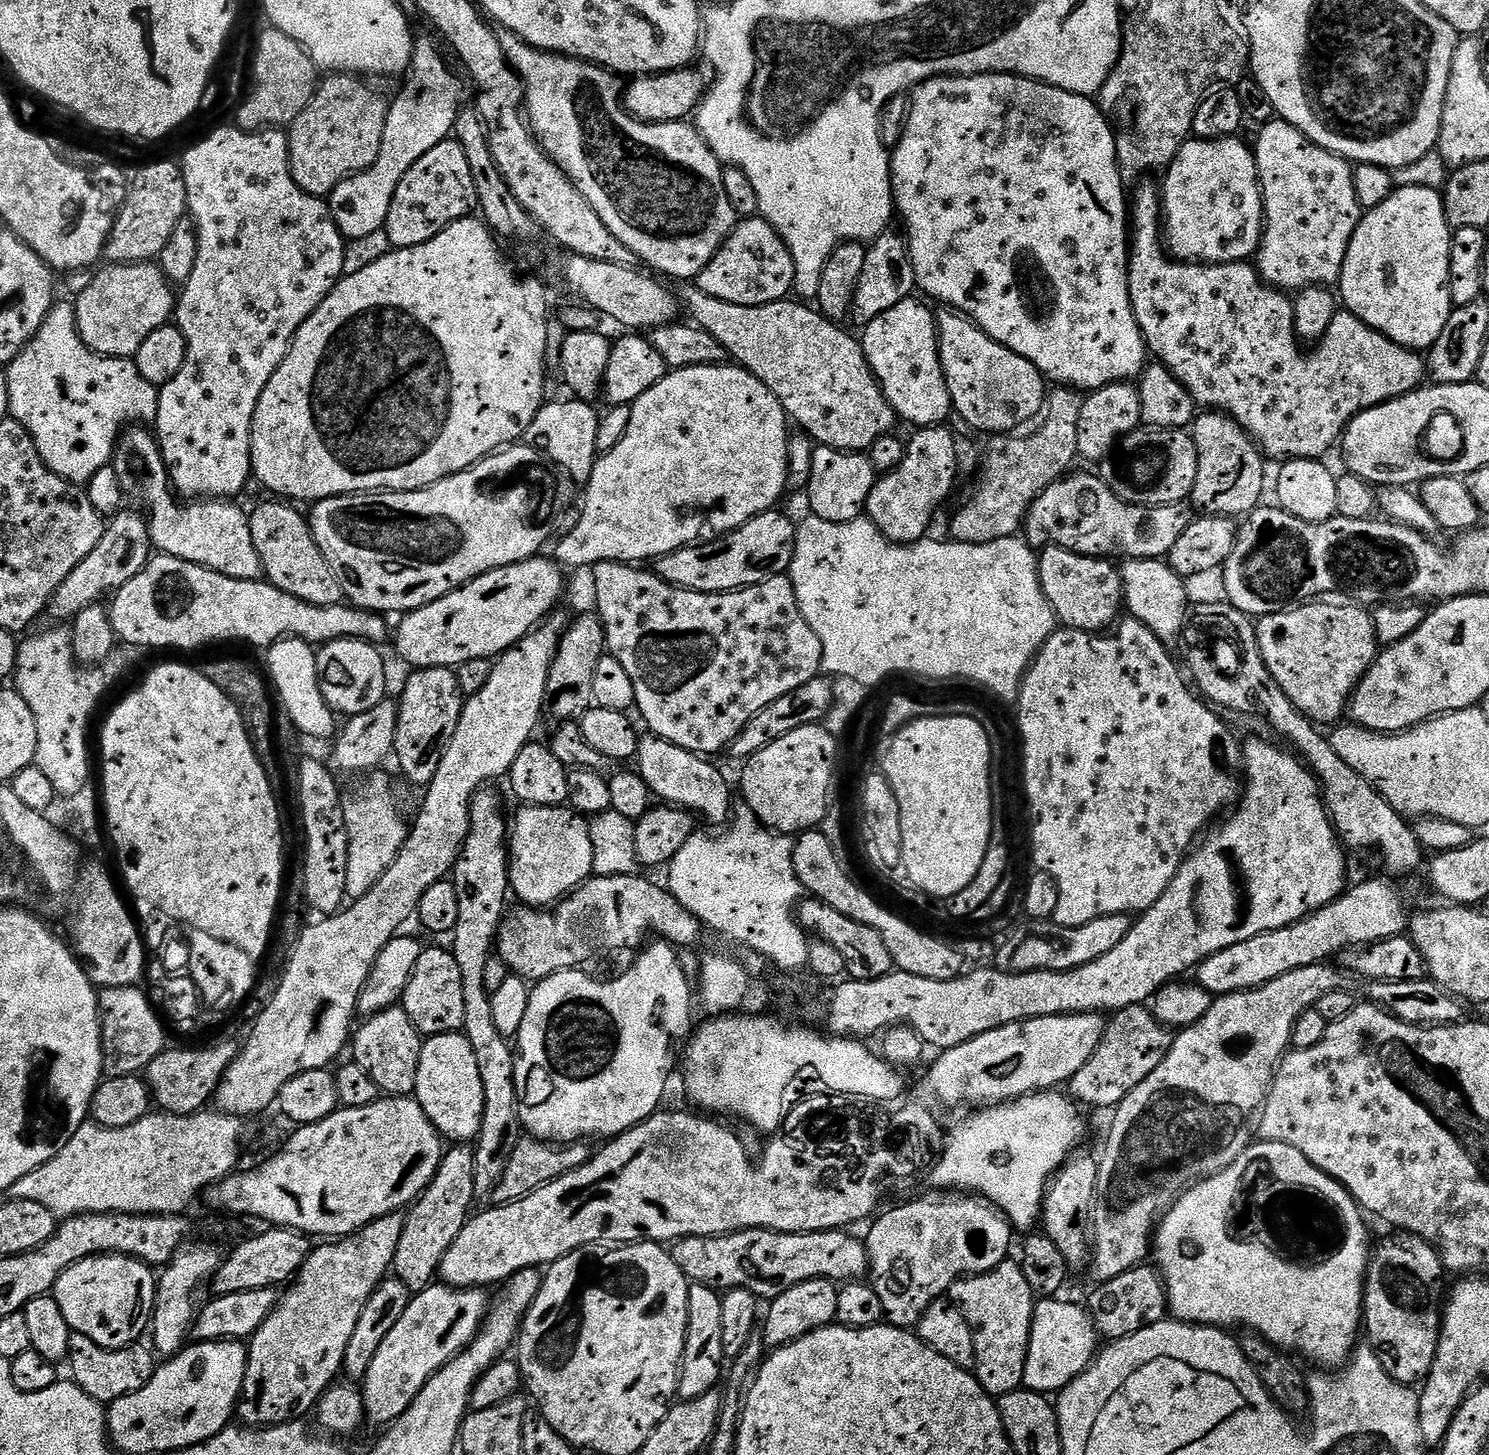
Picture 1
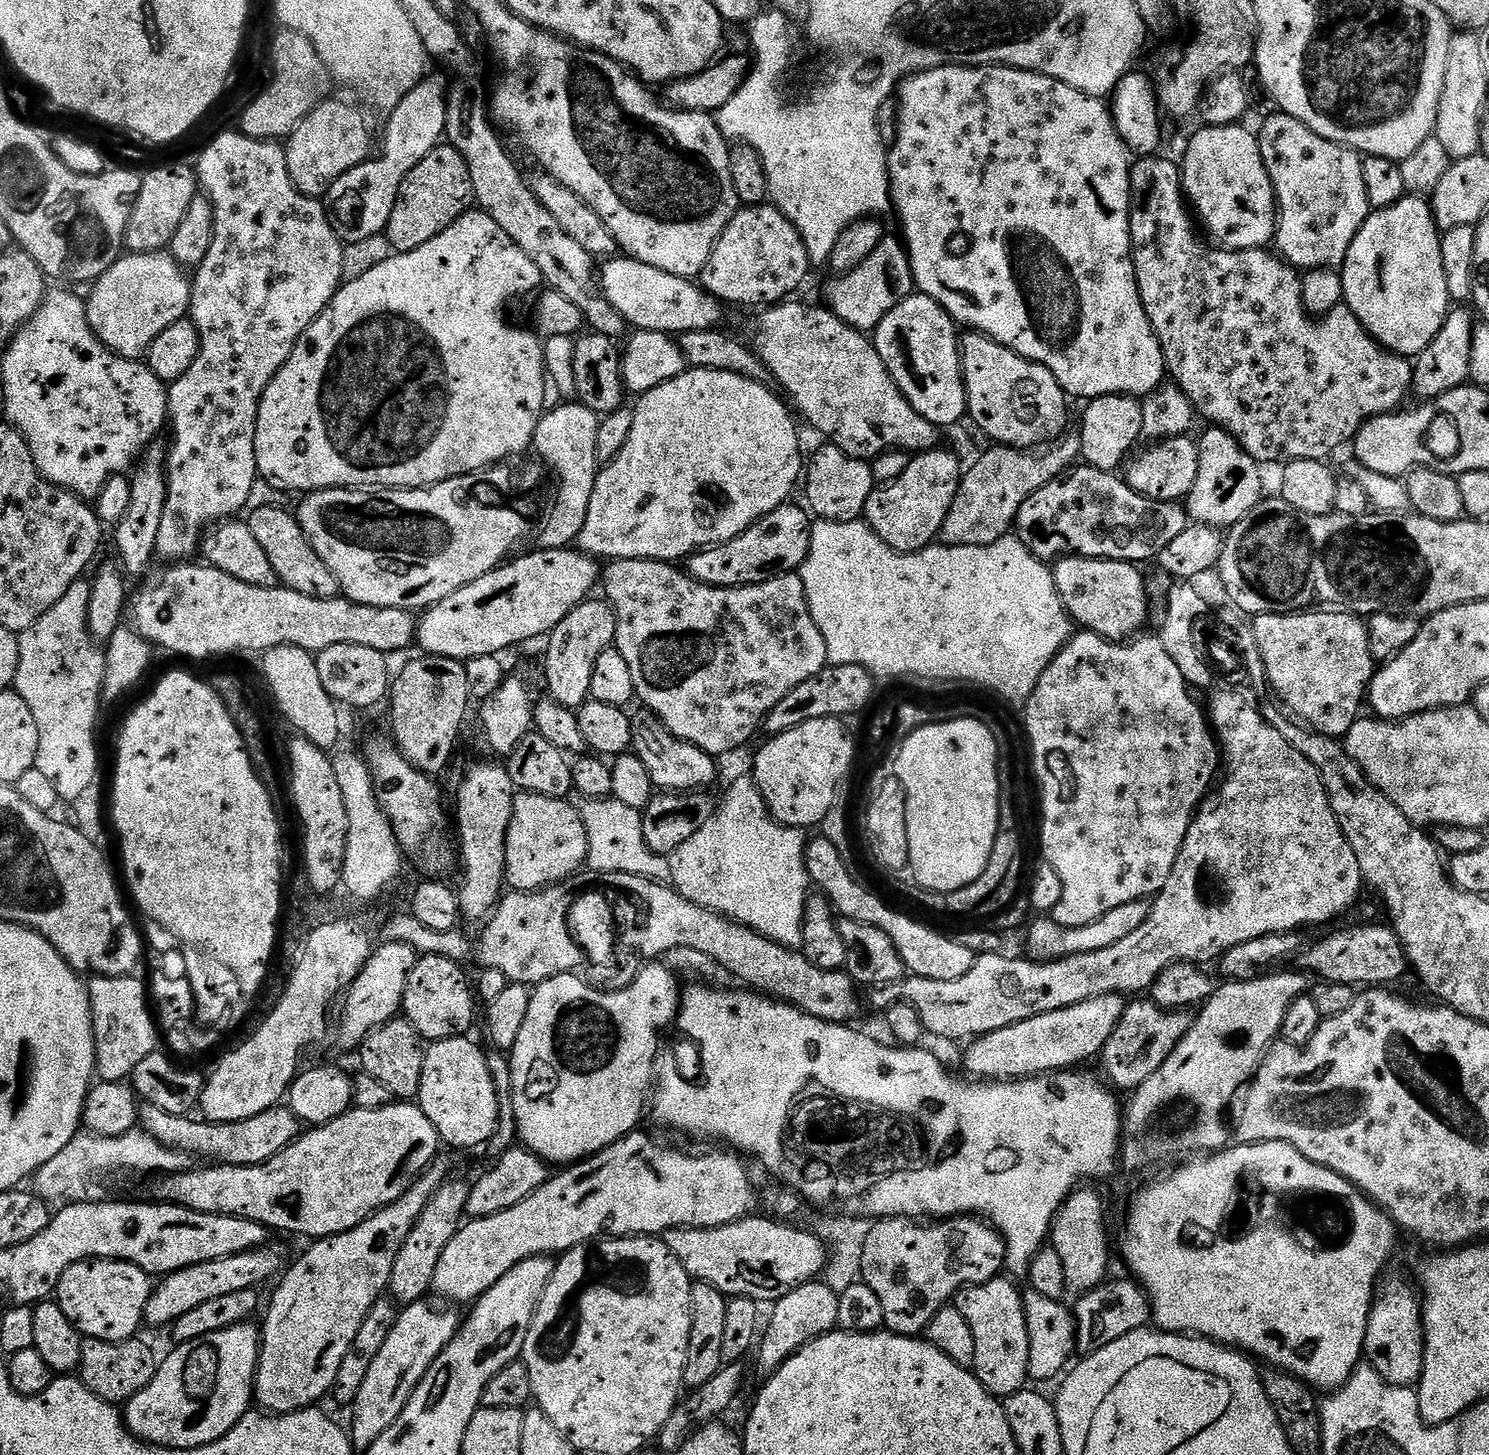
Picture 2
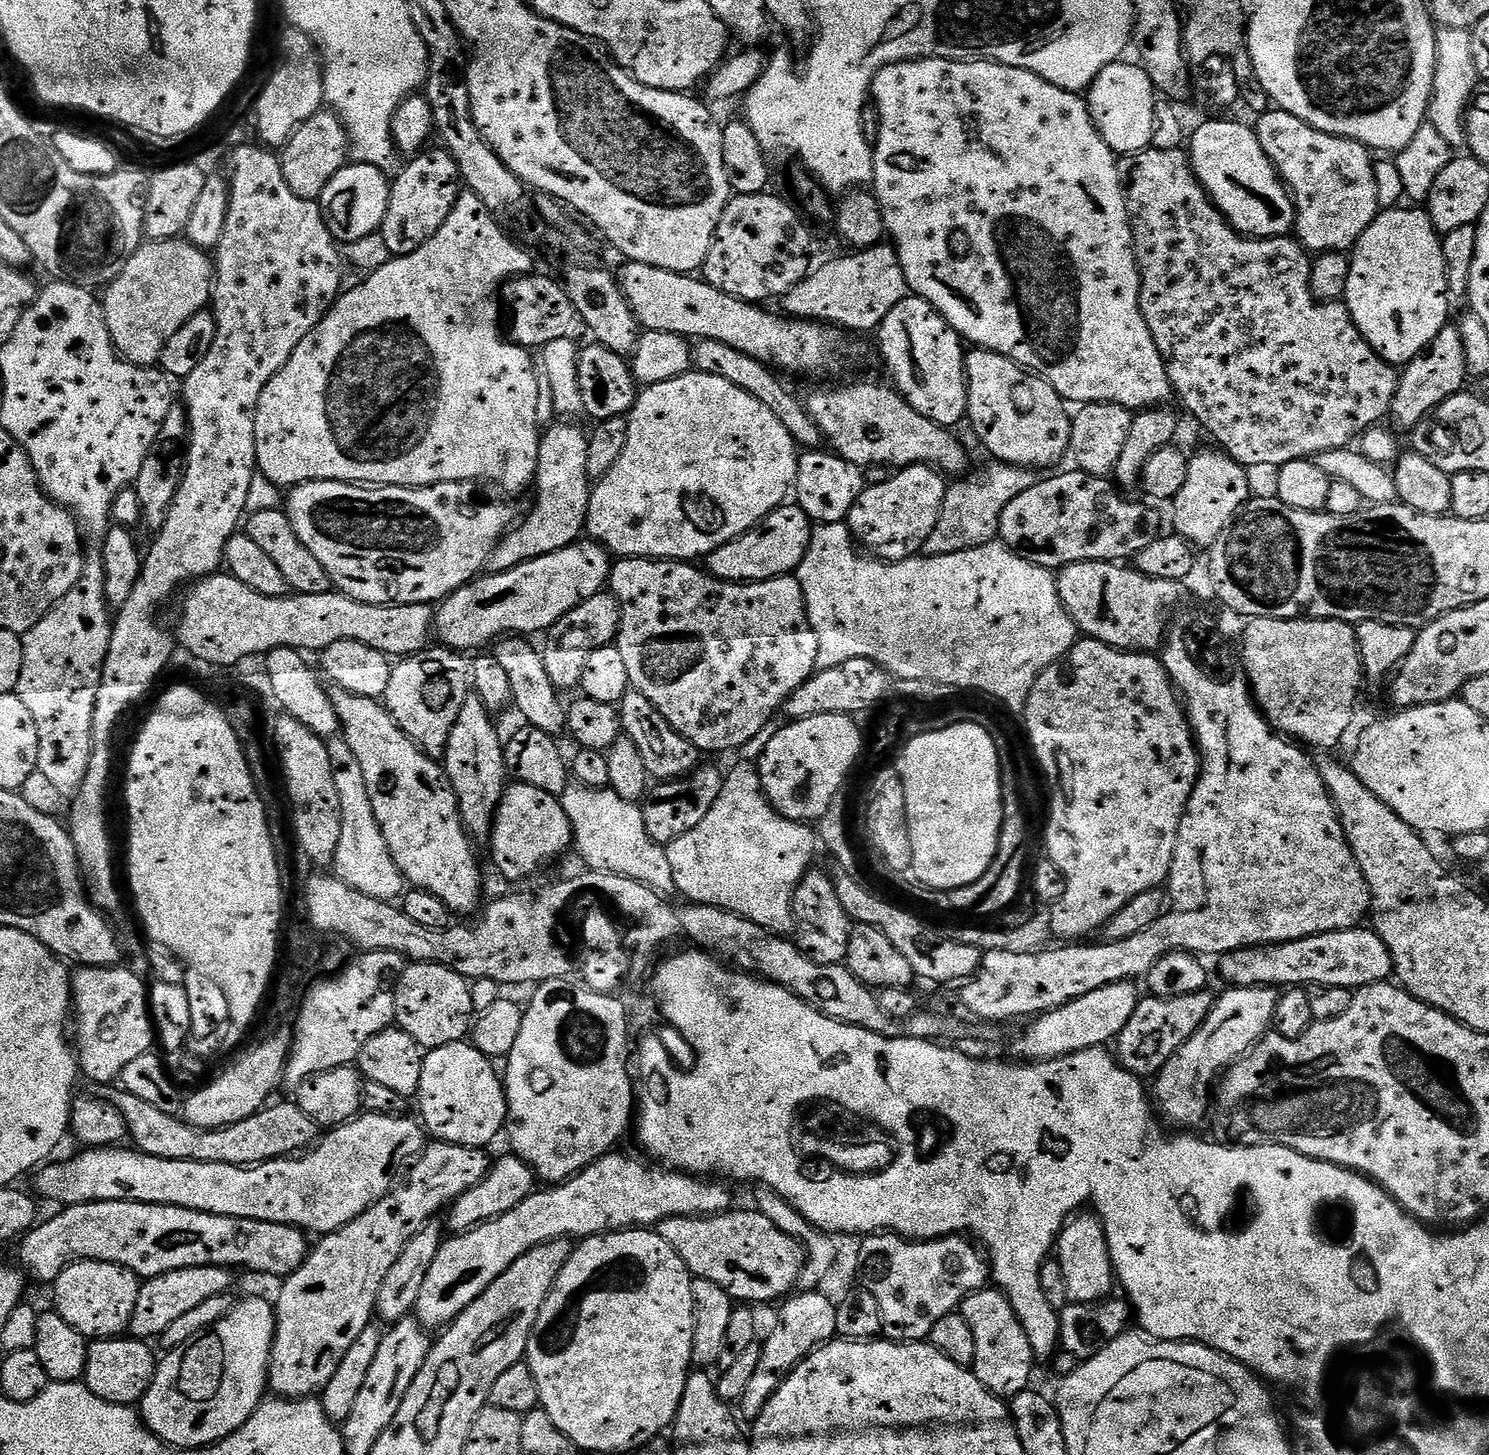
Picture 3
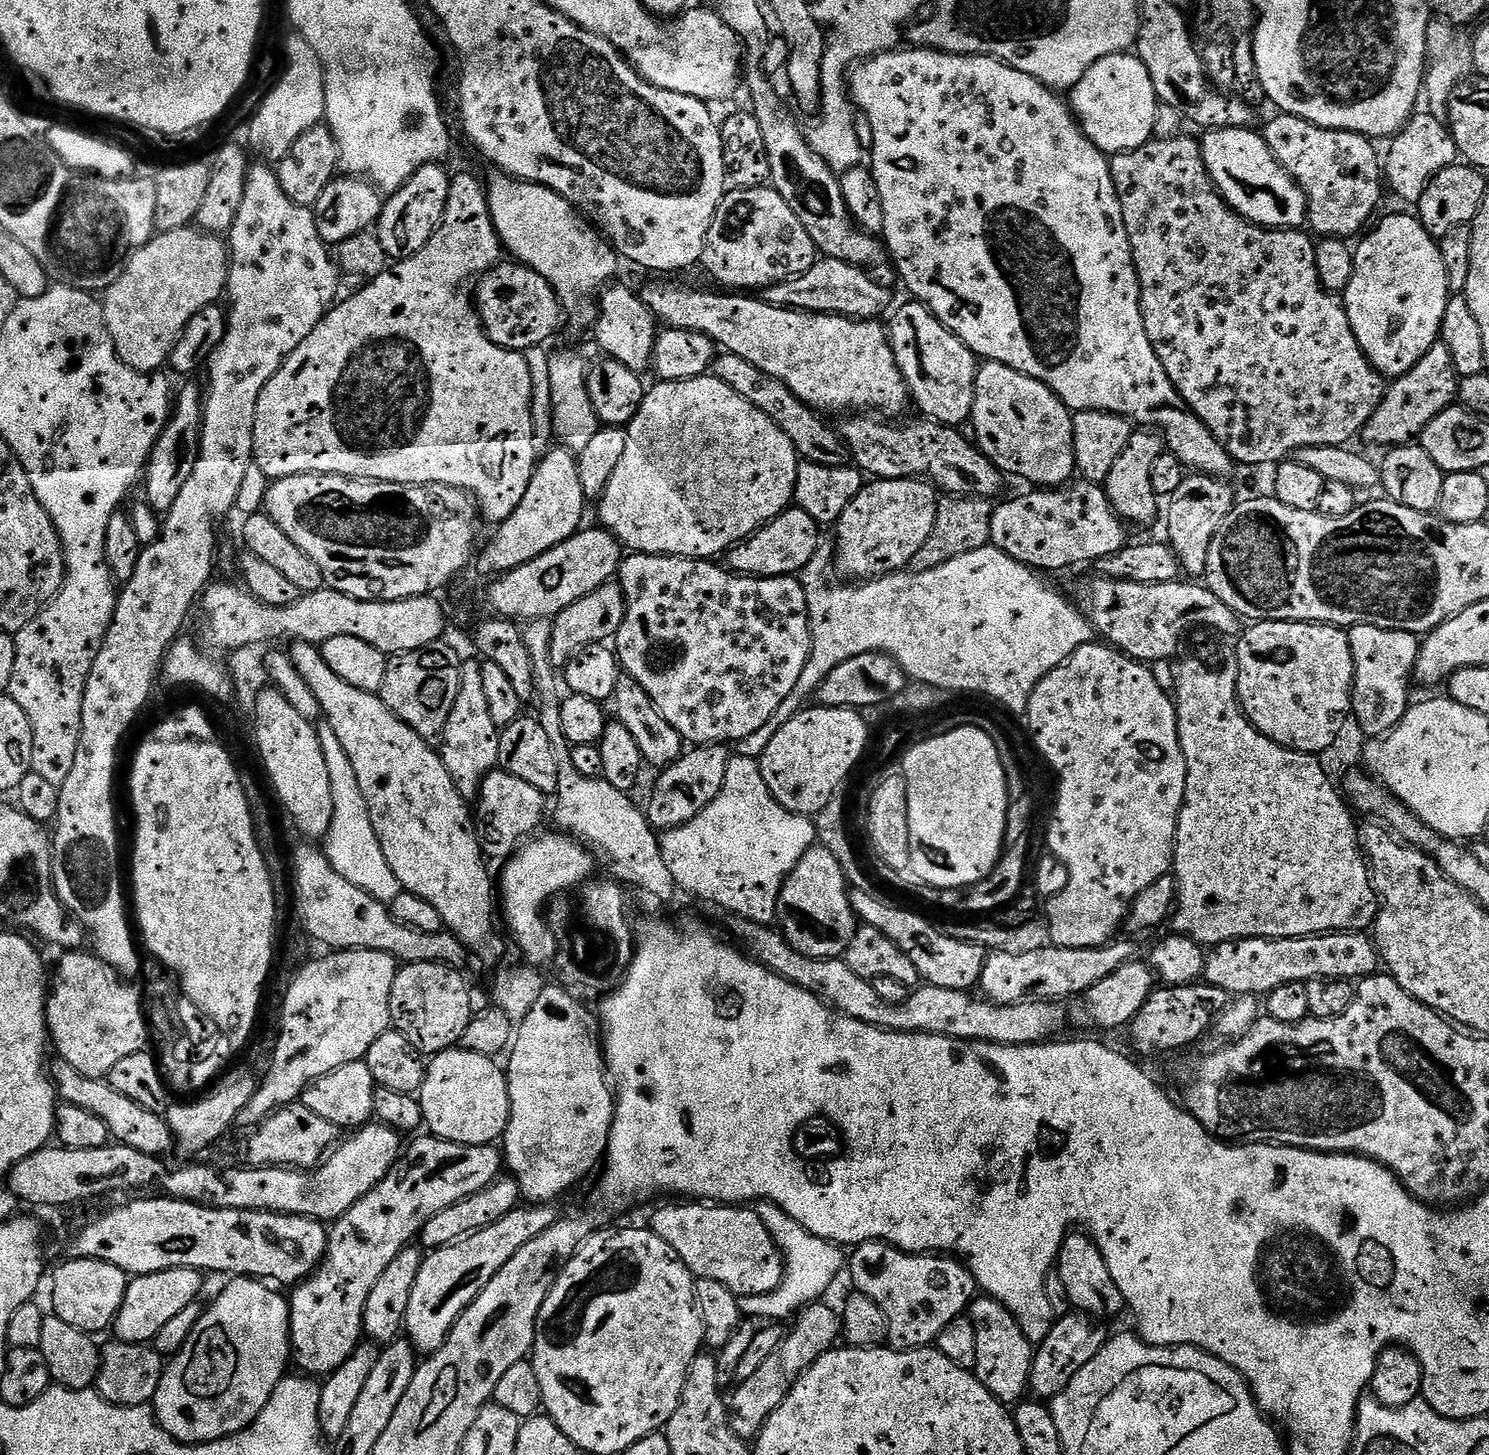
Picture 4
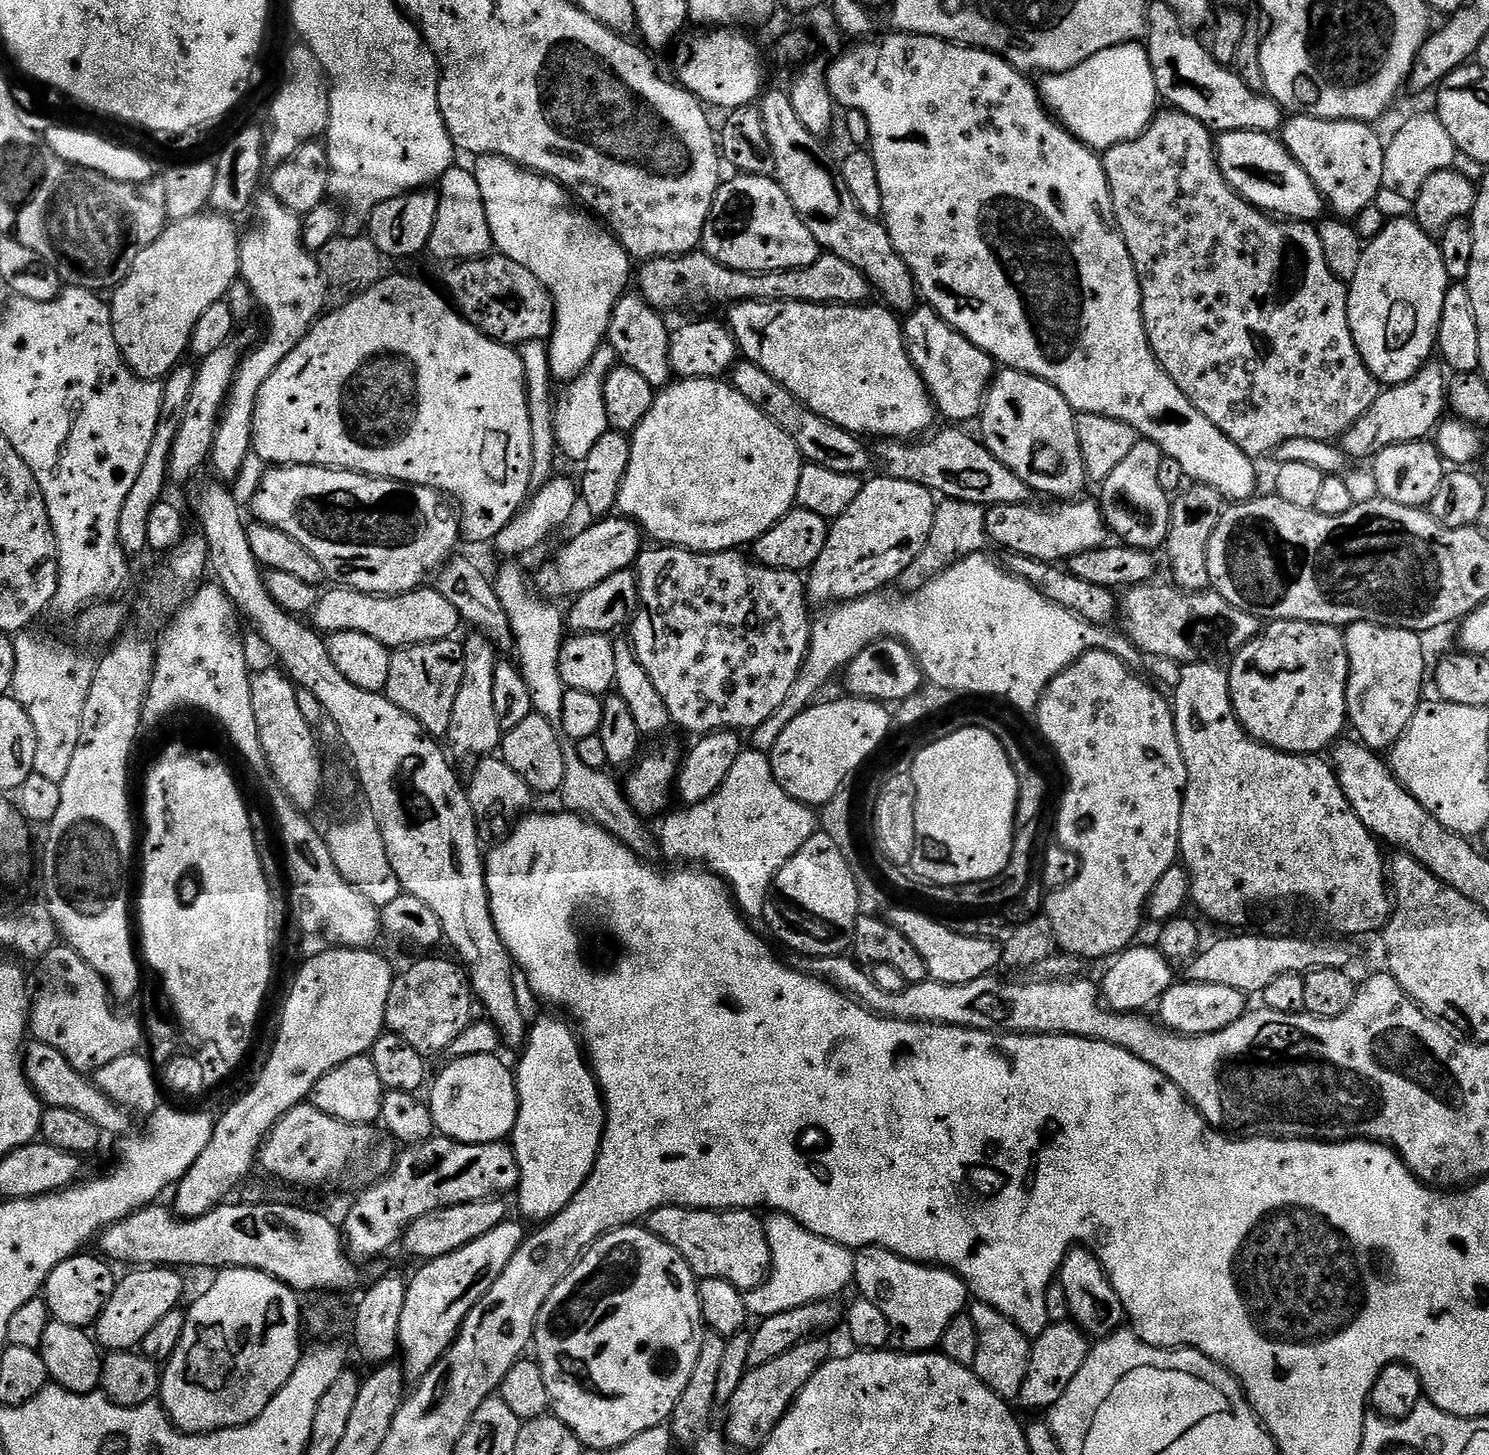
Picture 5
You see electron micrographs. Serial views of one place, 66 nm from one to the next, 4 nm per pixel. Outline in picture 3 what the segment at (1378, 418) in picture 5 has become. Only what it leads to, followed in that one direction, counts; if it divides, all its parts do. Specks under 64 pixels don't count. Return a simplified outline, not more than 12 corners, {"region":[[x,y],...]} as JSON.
{"region":[[1452,322],[1399,373],[1390,420],[1416,428],[1469,383]]}

